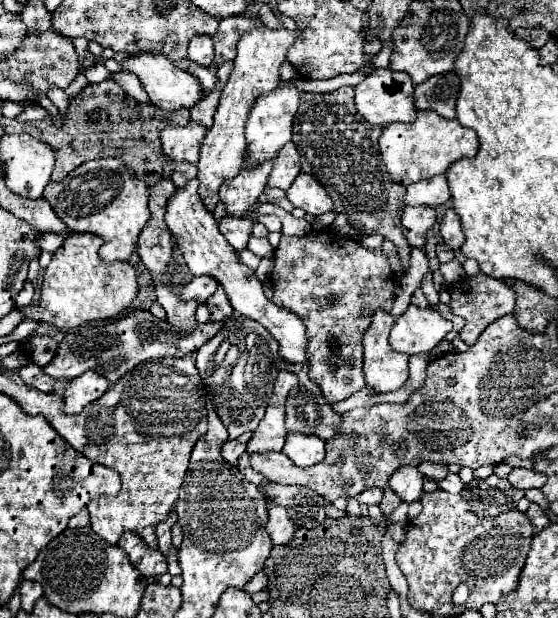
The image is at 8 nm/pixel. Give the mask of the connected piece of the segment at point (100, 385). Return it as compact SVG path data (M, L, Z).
M86 371L80 377L76 377L74 381L70 381L66 393L64 393L64 407L62 413L68 415L76 415L80 413L88 403L100 399L108 389L108 381L94 373L94 371Z

